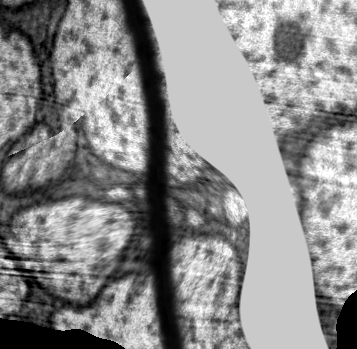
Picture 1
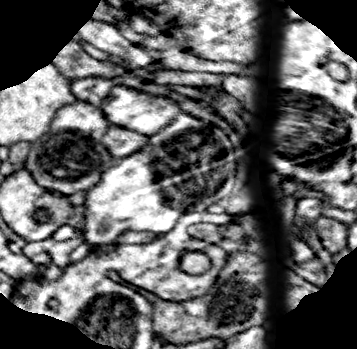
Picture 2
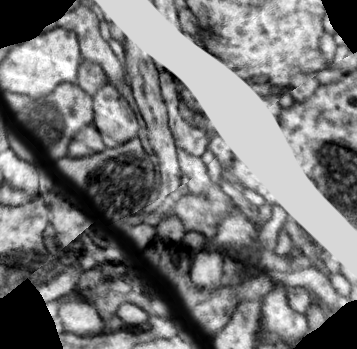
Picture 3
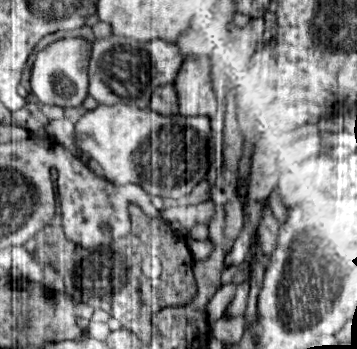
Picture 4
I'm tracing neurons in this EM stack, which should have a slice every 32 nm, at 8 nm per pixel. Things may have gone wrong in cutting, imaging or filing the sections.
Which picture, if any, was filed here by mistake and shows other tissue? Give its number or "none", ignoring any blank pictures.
1

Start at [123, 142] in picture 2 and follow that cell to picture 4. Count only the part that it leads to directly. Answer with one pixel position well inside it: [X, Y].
[165, 100]

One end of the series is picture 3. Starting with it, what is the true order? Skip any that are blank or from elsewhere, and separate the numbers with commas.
3, 2, 4

